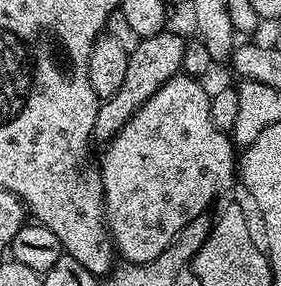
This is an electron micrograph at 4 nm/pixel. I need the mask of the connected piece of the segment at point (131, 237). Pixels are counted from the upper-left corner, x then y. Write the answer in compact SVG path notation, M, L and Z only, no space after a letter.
M173 75L105 144L100 166L102 206L117 254L127 263L147 263L160 257L178 238L180 229L207 214L221 192L233 184L233 179L235 182L236 147L227 132L216 129L210 112L211 92L198 83L201 82L192 75Z

